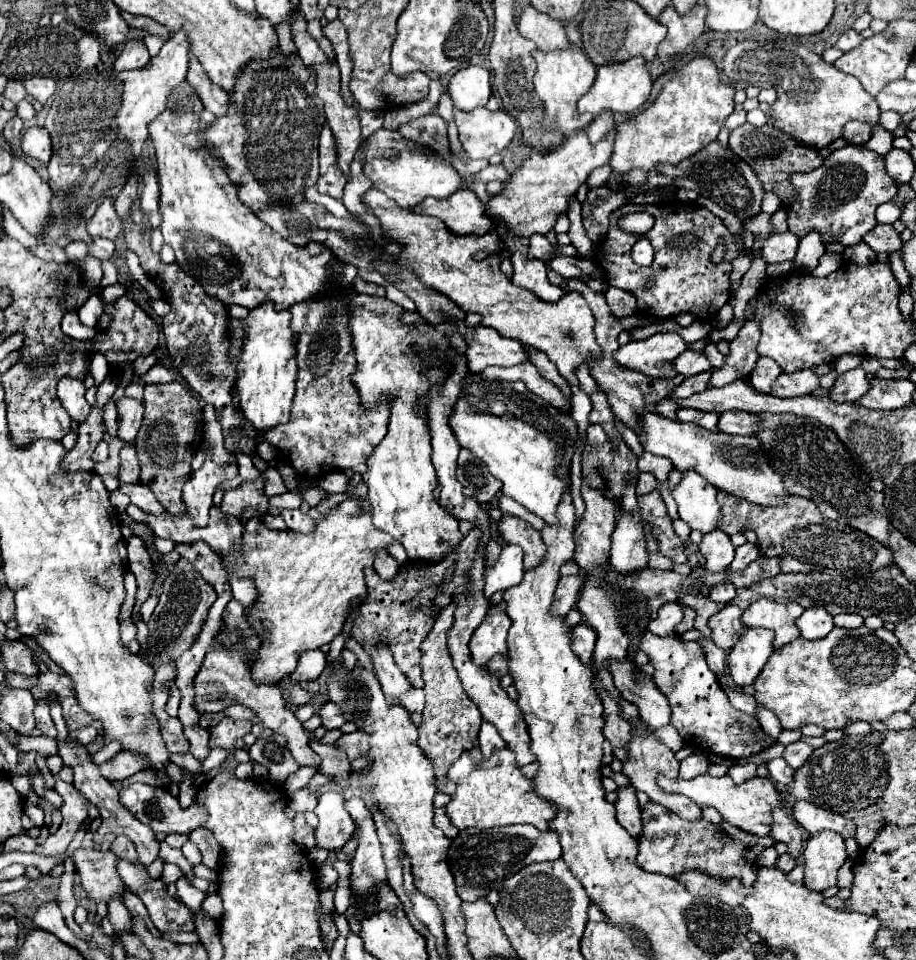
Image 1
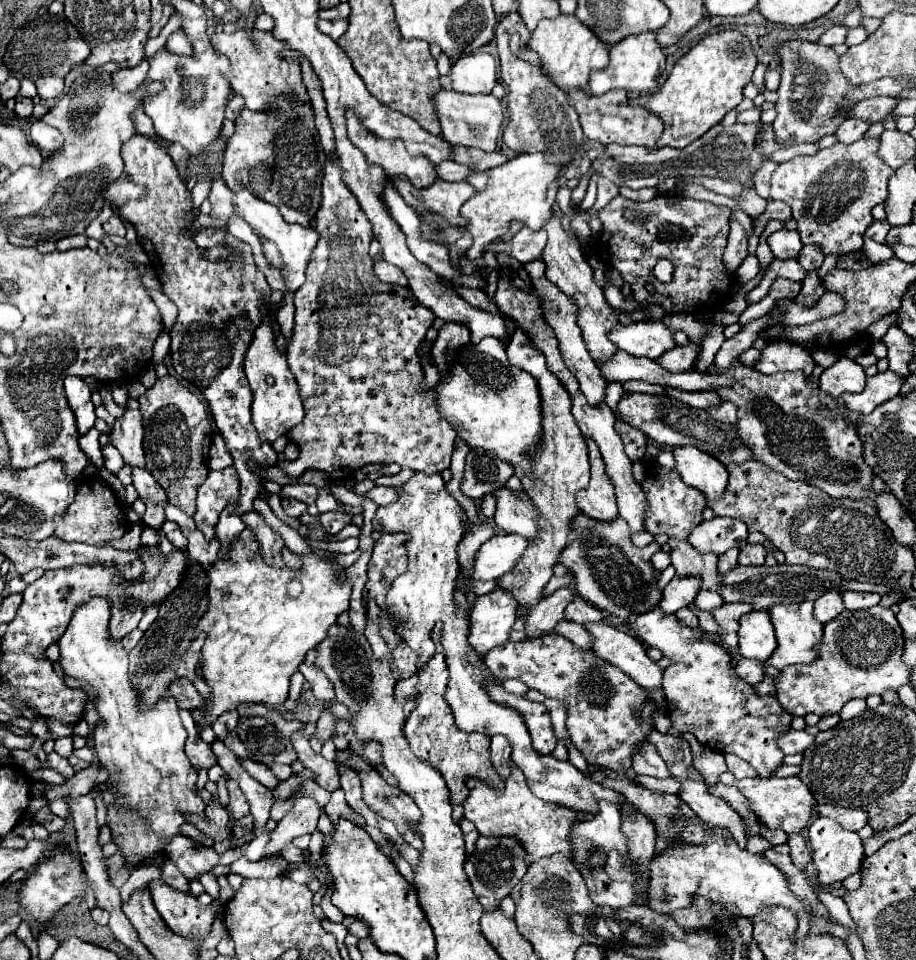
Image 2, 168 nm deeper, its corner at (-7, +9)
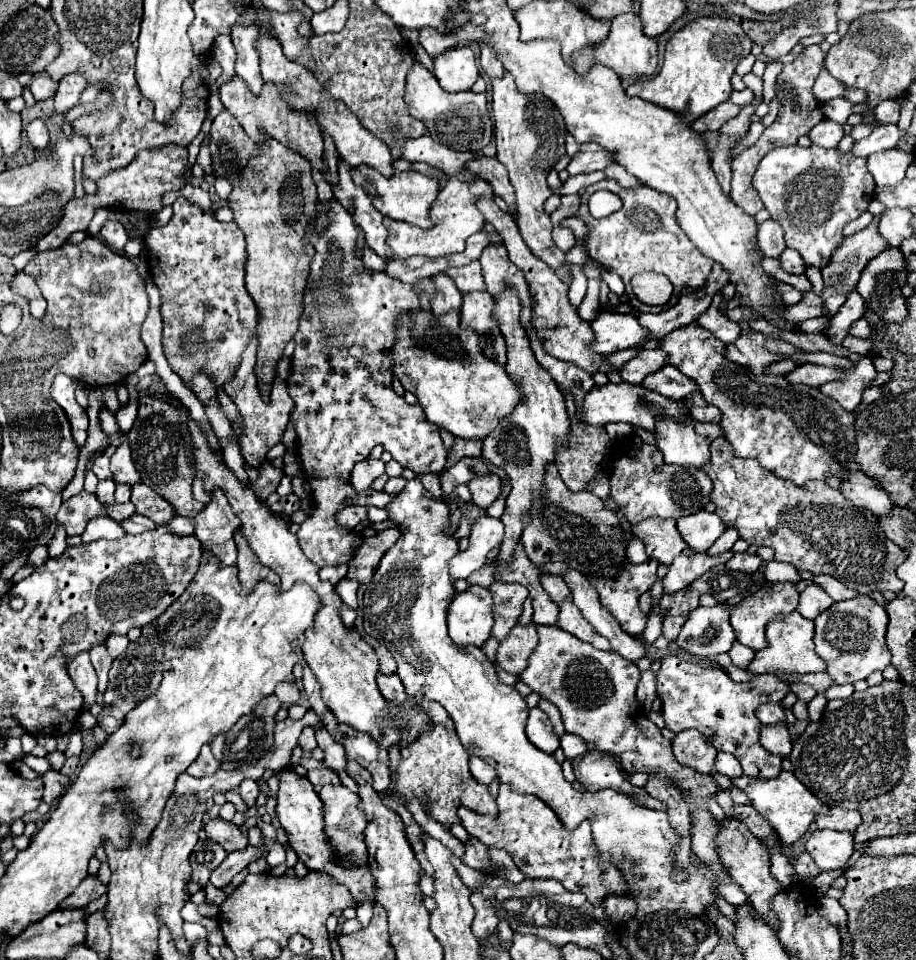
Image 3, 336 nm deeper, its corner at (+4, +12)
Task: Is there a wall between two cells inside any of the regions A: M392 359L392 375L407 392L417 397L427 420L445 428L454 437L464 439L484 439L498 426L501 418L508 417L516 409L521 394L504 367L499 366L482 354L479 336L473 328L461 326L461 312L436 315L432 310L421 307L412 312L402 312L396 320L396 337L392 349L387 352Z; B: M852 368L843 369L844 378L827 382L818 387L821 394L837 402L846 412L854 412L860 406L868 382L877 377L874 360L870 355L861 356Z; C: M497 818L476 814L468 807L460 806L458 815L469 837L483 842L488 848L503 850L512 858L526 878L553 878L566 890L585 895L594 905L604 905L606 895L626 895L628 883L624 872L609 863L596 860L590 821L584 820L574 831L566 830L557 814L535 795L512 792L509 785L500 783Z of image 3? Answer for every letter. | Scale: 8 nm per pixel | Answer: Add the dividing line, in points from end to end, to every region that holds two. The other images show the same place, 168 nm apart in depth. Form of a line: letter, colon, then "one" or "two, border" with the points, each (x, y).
A: one
B: one
C: one

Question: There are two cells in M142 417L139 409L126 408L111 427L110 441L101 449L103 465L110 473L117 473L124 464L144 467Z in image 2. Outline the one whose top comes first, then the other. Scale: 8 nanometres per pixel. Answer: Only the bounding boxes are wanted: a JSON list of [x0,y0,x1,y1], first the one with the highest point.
[[109,408,144,468],[101,443,125,473]]

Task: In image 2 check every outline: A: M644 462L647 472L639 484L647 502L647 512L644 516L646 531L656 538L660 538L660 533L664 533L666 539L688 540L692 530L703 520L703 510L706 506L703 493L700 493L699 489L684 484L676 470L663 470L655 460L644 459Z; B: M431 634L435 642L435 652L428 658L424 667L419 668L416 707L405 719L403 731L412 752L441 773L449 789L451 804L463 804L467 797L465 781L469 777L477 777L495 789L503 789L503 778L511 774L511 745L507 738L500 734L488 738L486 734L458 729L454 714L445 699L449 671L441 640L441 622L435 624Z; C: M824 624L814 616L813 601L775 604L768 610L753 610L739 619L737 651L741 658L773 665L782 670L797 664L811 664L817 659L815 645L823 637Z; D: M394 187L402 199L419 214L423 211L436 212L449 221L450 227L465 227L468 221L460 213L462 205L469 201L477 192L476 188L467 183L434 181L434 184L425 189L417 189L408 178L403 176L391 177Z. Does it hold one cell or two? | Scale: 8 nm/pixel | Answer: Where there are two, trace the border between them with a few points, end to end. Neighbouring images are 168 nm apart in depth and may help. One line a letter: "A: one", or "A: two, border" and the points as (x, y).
A: one
B: two, border (491, 738), (489, 743), (489, 761), (492, 767), (503, 777)
C: two, border (767, 610), (769, 621), (773, 627), (776, 645), (764, 665)
D: one

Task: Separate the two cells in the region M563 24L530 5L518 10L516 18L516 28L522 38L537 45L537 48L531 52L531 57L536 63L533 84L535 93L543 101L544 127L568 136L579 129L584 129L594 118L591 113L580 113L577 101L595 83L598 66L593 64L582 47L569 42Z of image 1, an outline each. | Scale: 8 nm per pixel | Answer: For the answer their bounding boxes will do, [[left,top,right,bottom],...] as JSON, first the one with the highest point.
[[516,5,570,52],[531,43,598,136]]

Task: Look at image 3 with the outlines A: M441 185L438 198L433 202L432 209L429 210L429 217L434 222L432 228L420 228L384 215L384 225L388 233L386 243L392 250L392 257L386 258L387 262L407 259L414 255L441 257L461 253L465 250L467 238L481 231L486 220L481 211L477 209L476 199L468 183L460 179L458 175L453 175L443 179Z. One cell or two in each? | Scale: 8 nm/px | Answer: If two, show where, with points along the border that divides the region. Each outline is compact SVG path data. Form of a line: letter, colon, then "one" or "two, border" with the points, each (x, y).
A: one

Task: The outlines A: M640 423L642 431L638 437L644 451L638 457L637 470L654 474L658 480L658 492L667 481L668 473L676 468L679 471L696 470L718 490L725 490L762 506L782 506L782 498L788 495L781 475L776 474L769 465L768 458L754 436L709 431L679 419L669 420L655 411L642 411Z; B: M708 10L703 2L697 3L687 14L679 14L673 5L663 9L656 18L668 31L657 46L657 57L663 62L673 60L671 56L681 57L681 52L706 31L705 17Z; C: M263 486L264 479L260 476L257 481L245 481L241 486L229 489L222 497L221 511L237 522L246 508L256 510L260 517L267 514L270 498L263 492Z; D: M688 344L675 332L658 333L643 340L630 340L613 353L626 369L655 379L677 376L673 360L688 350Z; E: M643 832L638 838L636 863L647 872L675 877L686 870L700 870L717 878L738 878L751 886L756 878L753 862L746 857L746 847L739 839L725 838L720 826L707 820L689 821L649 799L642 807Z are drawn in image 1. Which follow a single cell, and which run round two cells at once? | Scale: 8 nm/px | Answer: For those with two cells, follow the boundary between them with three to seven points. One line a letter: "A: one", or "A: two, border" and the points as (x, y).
A: two, border (644, 450), (666, 457), (675, 467)
B: one
C: one
D: one
E: one

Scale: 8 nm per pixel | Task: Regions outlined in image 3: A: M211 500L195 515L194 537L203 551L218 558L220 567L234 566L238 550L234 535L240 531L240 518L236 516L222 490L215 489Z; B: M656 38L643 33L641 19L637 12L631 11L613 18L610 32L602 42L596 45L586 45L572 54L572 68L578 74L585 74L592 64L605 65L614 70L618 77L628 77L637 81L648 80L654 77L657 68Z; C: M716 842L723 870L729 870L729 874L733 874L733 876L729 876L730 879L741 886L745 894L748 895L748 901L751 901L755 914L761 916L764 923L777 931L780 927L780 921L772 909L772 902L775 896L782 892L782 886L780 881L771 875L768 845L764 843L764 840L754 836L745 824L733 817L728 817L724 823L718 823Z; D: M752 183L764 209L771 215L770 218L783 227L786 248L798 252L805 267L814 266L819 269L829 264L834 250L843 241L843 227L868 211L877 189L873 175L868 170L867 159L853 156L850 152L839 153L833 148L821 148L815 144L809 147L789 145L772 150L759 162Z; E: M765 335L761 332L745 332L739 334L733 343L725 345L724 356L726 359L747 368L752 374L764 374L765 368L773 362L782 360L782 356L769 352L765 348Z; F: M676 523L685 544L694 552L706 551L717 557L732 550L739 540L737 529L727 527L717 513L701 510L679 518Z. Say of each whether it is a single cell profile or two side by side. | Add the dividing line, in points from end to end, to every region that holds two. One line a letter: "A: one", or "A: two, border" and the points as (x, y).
A: one
B: one
C: one
D: one
E: one
F: two, border (728, 527), (717, 539), (705, 550)

